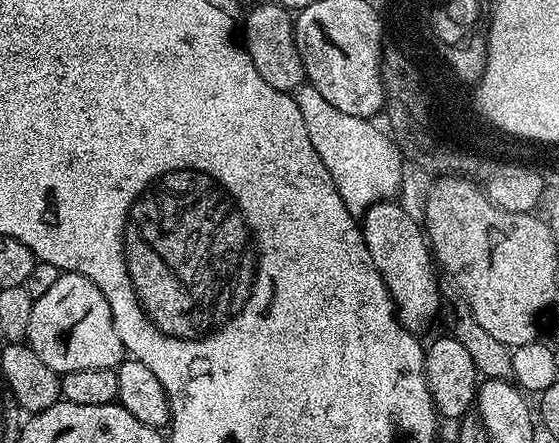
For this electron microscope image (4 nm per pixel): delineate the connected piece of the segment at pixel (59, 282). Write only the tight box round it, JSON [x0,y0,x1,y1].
[28,272,124,374]

